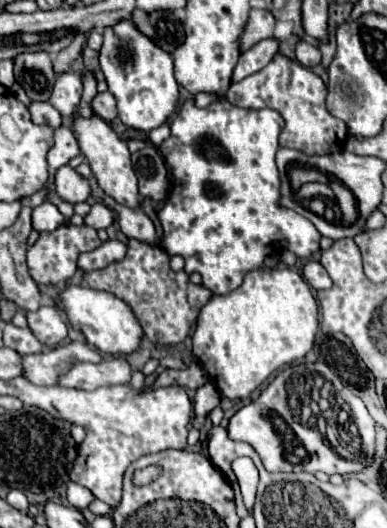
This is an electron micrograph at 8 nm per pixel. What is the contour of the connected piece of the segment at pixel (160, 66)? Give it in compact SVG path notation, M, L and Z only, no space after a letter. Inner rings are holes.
M132 18L108 26L100 48L100 68L108 82L108 90L118 102L118 116L128 128L150 132L164 124L178 104L178 82L174 78L174 60L158 44L134 26Z

